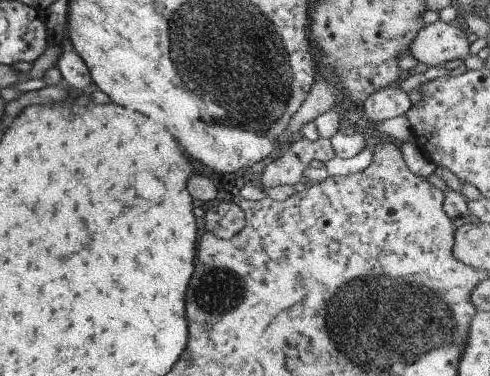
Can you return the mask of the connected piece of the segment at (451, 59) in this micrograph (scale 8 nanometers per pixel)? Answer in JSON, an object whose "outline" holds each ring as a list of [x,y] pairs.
{"outline":[[[439,20],[423,26],[409,42],[408,51],[417,62],[431,66],[450,66],[469,55],[469,42],[456,22]]]}

